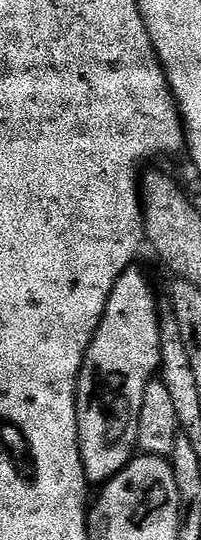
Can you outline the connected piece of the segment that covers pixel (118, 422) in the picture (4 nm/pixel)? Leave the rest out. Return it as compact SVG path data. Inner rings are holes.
M132 266L126 268L121 274L121 278L117 278L117 286L113 286L113 290L107 299L105 306L105 314L101 318L101 322L95 331L93 342L89 346L89 350L83 359L83 365L79 371L79 389L75 392L75 405L77 406L77 422L79 423L79 449L81 450L81 462L83 469L87 475L88 481L92 485L102 486L108 480L112 480L124 466L133 459L133 449L137 445L137 422L141 414L141 398L145 398L145 386L149 386L149 382L156 379L159 370L159 359L161 358L161 334L159 333L159 305L160 301L155 300L155 292L151 289L151 284L147 281L147 276L143 272L138 272L138 267Z

